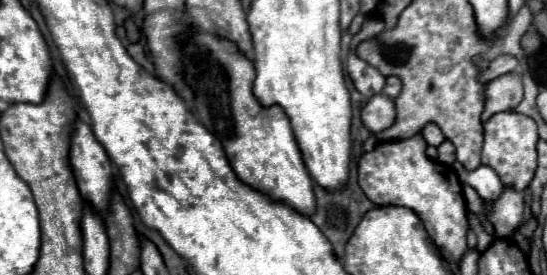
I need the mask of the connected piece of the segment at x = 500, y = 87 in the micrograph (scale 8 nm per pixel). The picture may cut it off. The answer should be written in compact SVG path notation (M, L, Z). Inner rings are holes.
M503 74L491 80L485 86L485 108L481 120L489 120L497 112L505 112L515 108L523 100L523 78L521 74Z

